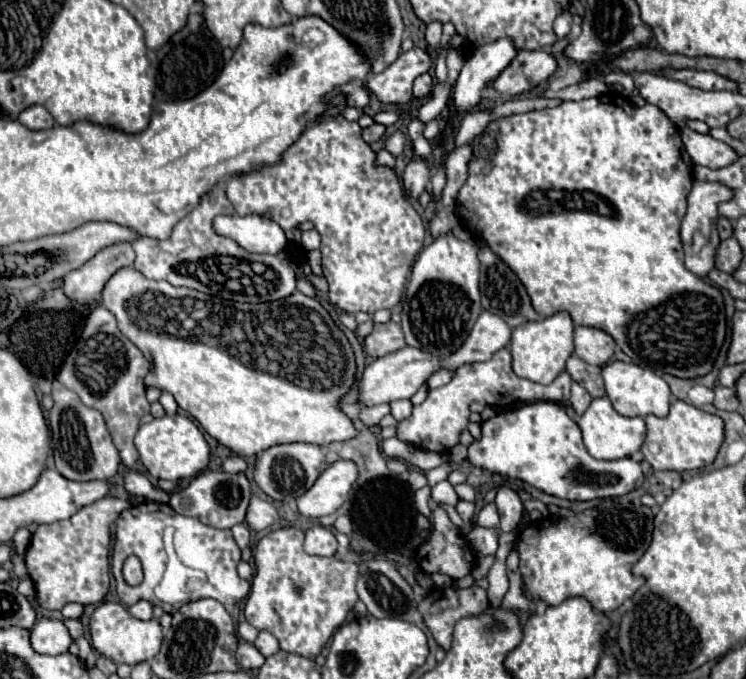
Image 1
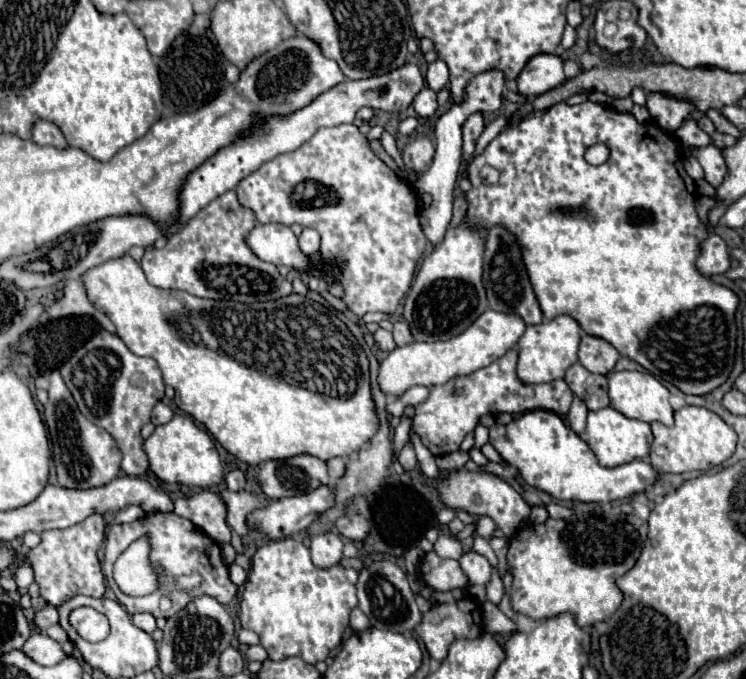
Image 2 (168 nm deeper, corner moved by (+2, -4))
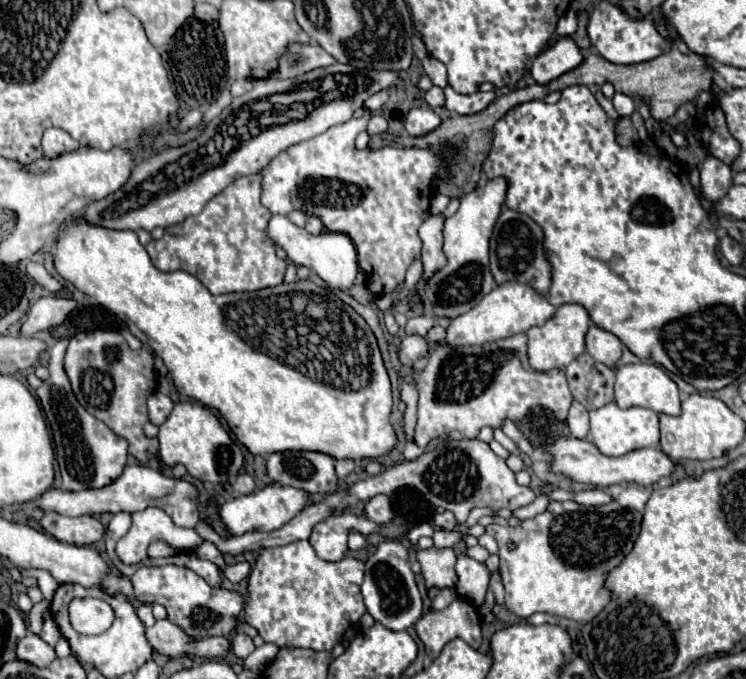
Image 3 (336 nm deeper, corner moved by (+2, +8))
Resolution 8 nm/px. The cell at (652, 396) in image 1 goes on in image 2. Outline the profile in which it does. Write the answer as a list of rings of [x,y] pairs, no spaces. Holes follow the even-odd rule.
[[[622,370],[622,372],[612,372],[608,374],[608,392],[610,392],[610,406],[618,412],[622,412],[626,418],[636,418],[642,422],[662,422],[666,426],[672,426],[672,406],[668,402],[670,392],[666,390],[664,384],[660,384],[652,374],[648,372],[630,372],[630,370]]]

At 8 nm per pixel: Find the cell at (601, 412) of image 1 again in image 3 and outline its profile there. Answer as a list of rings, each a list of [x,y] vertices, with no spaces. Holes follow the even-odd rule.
[[[610,402],[604,408],[590,412],[590,436],[592,436],[592,442],[598,446],[598,450],[606,456],[622,456],[636,448],[658,446],[660,444],[658,414],[648,408],[622,410],[614,402]]]

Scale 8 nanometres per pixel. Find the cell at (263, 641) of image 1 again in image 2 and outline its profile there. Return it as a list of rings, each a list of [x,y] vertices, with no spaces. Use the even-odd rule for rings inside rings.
[[[256,644],[256,646],[248,646],[244,656],[246,656],[246,660],[260,660],[260,662],[264,662],[268,658],[268,652],[264,650],[262,644]]]

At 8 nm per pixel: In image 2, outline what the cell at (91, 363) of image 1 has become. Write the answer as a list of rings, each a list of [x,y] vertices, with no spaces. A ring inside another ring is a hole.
[[[100,328],[94,338],[72,354],[72,358],[60,368],[60,374],[80,412],[116,440],[122,450],[122,470],[128,476],[144,476],[148,460],[142,450],[140,428],[150,422],[152,408],[164,398],[164,382],[156,360],[136,356],[118,334],[110,334],[106,328]]]

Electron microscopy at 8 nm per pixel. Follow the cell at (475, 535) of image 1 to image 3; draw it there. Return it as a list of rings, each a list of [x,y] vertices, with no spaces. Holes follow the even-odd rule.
[[[464,554],[456,562],[456,574],[458,574],[458,584],[456,584],[458,596],[474,604],[476,608],[482,606],[490,580],[490,572],[486,570],[486,566]]]

